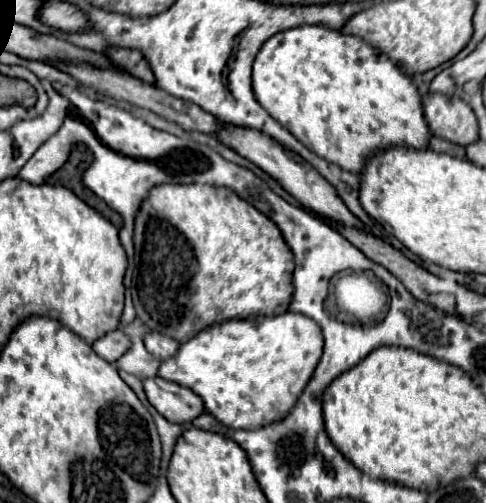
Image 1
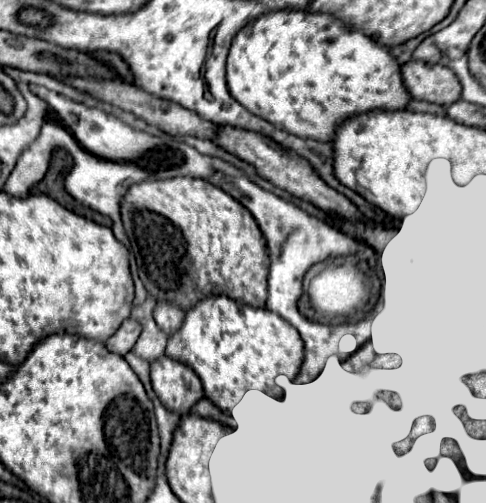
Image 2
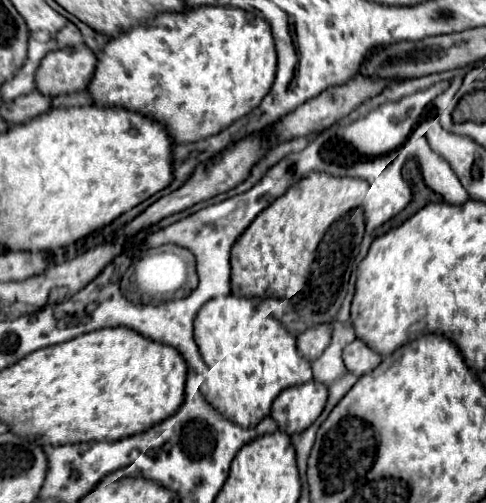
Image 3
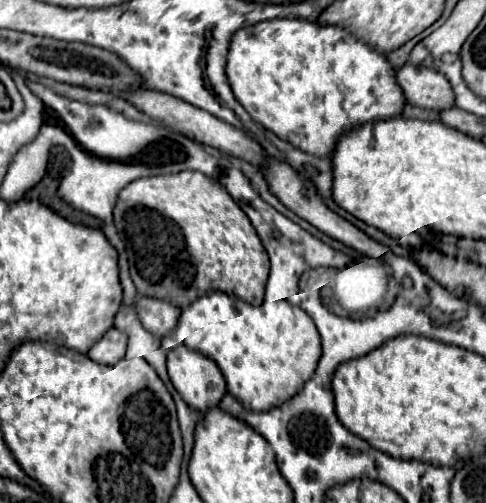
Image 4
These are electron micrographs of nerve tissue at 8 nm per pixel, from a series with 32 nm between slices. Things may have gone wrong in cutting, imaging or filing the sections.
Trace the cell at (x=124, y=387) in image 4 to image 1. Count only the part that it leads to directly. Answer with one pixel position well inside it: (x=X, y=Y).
(x=62, y=420)

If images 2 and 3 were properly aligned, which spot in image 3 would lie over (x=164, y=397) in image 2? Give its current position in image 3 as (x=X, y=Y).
(x=306, y=421)

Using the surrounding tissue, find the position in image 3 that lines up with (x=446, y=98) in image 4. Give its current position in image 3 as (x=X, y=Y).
(x=45, y=79)

